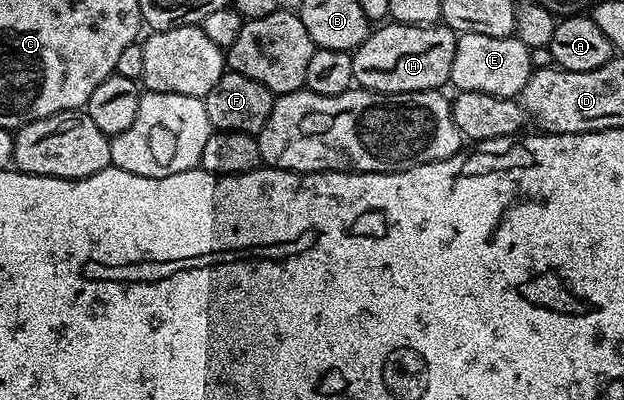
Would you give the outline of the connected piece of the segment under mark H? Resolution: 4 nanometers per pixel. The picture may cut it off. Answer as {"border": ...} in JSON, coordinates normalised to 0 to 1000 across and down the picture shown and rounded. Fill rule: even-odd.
{"border":[[[615,55],[564,130],[567,203],[595,230],[691,230],[710,223],[724,195],[732,83],[705,60],[651,65]]]}

